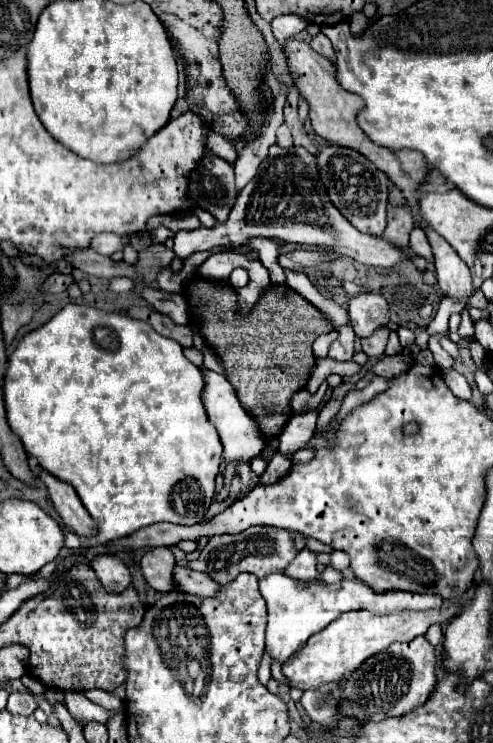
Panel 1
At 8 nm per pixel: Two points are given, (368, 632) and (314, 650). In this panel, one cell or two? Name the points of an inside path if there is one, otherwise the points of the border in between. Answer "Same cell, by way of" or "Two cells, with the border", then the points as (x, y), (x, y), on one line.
Same cell, by way of (345, 656)

